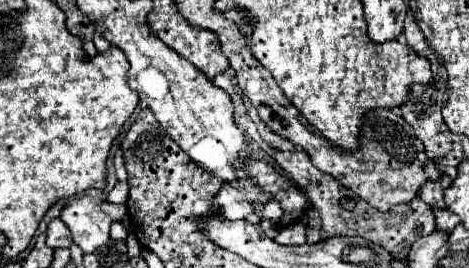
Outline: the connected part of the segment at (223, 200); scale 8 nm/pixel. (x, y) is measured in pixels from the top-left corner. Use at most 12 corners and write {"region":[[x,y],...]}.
{"region":[[224,183],[214,211],[224,219],[244,219],[254,207],[240,189]]}

